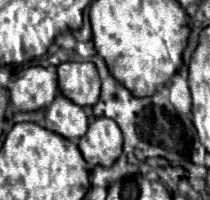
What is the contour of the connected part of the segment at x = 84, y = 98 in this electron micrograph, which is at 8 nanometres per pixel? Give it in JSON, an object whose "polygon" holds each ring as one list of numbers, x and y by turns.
{"polygon":[[62,62,58,66,58,86,78,106,94,106,100,96,100,78,92,62]]}

